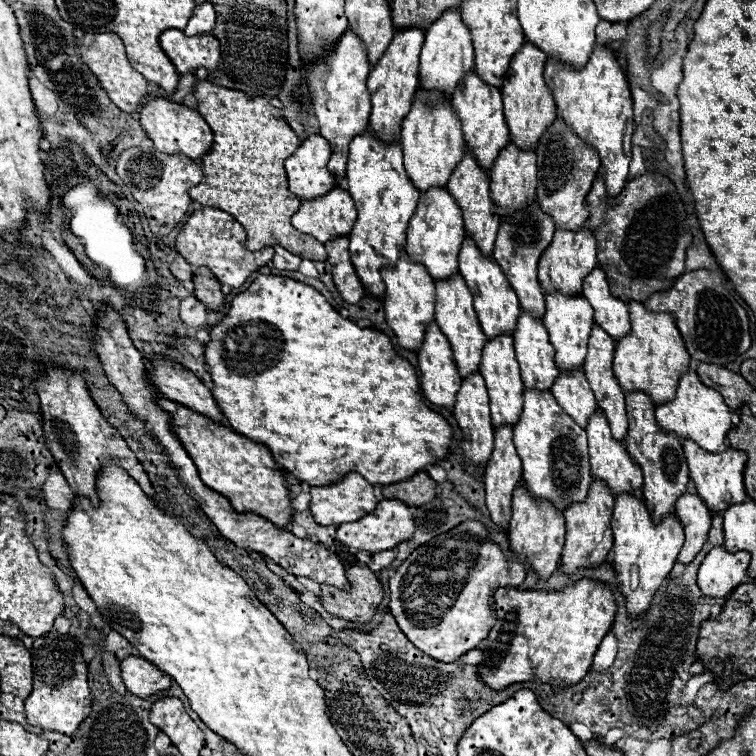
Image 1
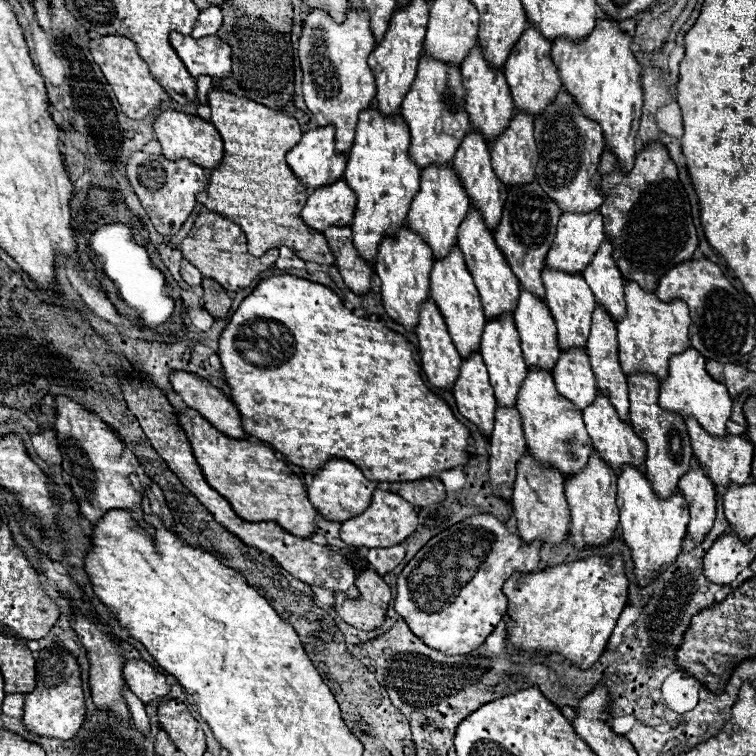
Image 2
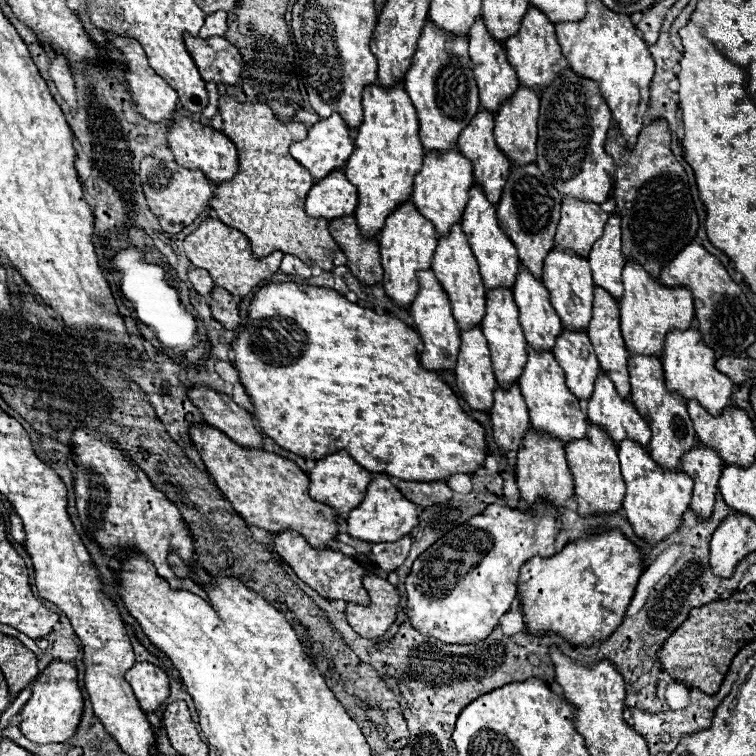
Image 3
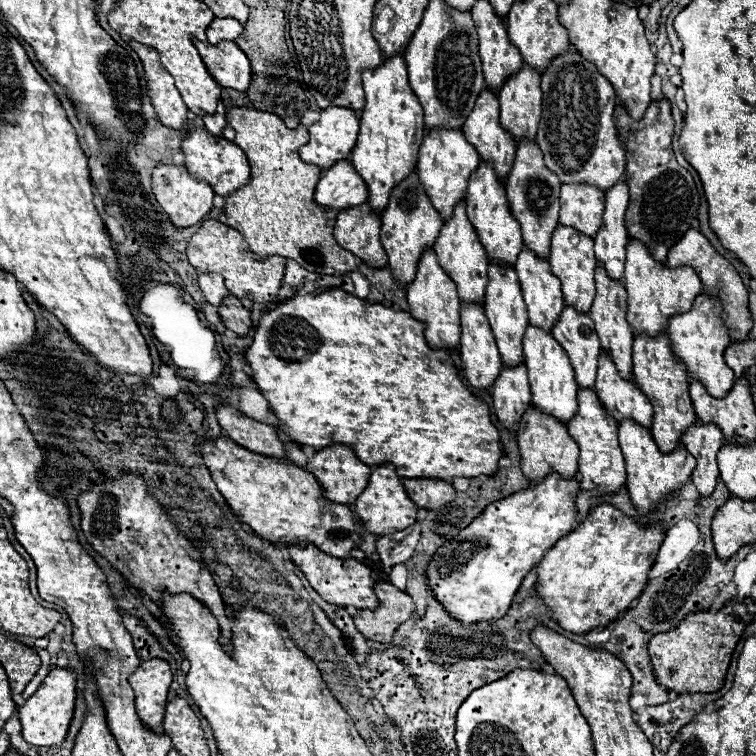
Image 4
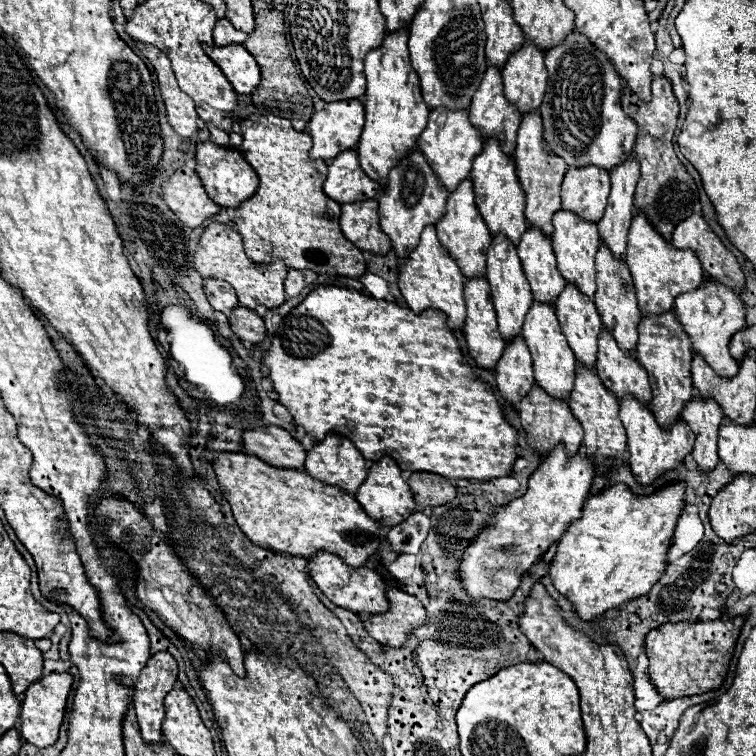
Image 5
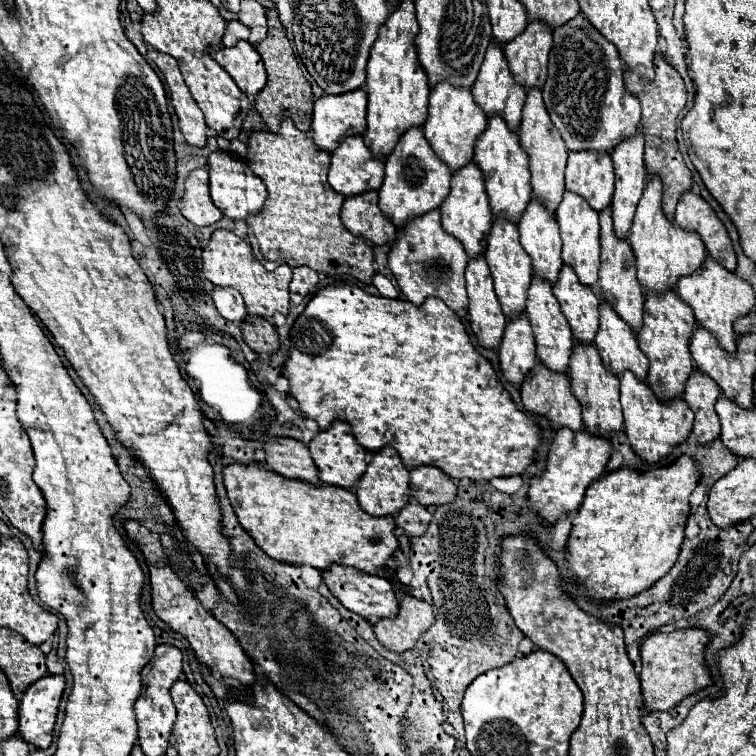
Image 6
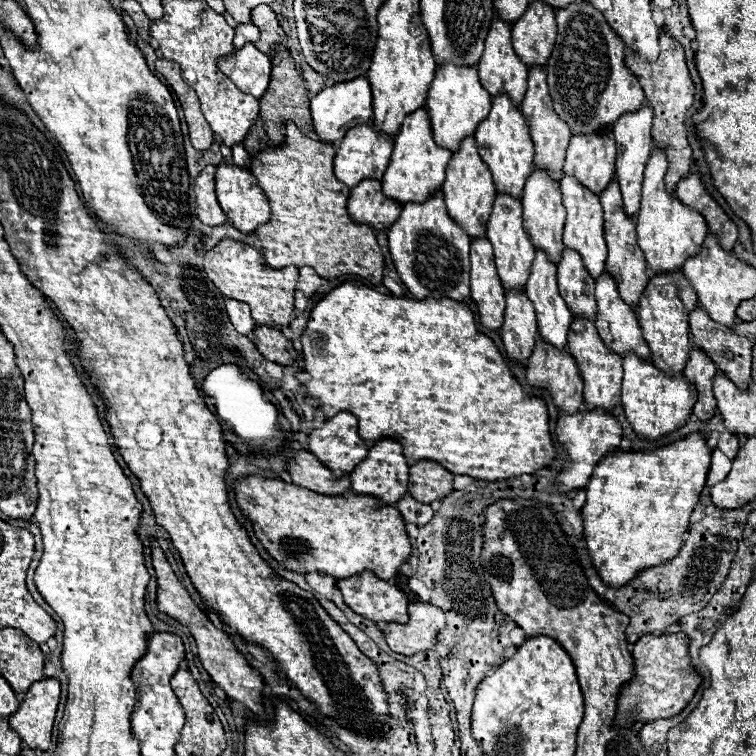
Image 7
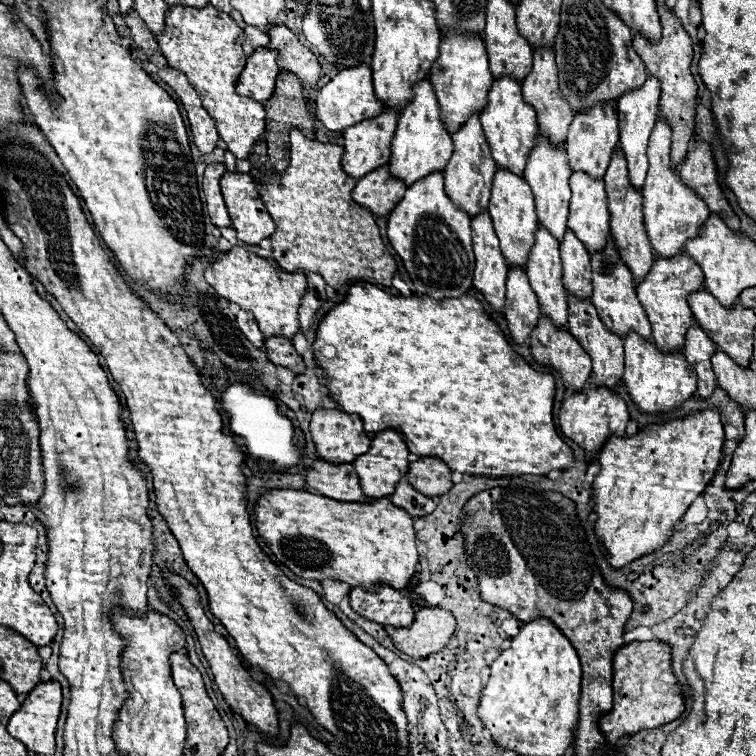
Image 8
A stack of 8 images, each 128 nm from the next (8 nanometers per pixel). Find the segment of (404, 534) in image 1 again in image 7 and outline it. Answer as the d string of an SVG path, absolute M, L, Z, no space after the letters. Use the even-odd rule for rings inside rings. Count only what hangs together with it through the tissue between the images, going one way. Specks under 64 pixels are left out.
M390 438L376 442L370 448L368 458L354 468L354 472L350 474L350 480L352 480L352 490L356 494L374 496L382 506L396 504L408 492L408 464L402 454L402 446L398 442L392 442Z

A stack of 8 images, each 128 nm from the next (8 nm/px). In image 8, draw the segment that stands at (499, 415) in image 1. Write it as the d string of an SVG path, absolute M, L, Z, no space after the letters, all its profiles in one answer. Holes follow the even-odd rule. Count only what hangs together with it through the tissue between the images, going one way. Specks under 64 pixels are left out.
M498 170L494 176L494 186L492 186L492 198L488 204L488 212L496 230L496 236L500 240L500 250L502 256L508 264L508 268L526 268L530 250L534 246L534 234L538 228L536 222L536 210L534 210L534 196L530 186L522 176L516 176L508 170Z

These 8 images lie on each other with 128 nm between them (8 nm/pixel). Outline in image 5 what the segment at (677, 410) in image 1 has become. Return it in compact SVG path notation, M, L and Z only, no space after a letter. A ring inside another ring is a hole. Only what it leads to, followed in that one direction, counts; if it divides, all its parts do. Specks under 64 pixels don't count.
M708 280L700 288L680 294L674 302L674 314L676 314L676 320L682 324L682 330L688 334L694 354L700 354L708 362L708 366L712 366L712 370L722 378L732 378L734 374L738 374L738 362L734 358L730 358L730 352L728 352L732 334L736 334L740 328L744 328L744 304L738 294L734 294L732 290L728 290L726 286L722 286L718 282ZM708 294L718 294L724 302L724 308L720 310L718 316L710 316L704 310L704 300Z

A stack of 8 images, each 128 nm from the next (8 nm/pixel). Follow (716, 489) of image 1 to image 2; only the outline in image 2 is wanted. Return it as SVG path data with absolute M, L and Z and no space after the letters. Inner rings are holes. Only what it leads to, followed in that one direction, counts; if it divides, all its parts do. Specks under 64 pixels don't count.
M692 418L686 422L686 426L688 426L688 434L690 434L692 454L694 454L696 462L702 466L702 470L708 474L710 482L716 488L728 488L728 484L742 486L742 484L748 482L754 448L752 448L752 444L748 440L744 440L744 436L730 436L730 434L726 434L724 438L712 438Z

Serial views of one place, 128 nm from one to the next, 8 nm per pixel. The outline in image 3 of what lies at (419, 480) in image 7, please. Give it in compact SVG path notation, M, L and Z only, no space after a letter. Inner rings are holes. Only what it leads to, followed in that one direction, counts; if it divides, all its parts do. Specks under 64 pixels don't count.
M444 480L436 482L398 482L396 488L414 504L428 508L452 498L452 490L446 486Z

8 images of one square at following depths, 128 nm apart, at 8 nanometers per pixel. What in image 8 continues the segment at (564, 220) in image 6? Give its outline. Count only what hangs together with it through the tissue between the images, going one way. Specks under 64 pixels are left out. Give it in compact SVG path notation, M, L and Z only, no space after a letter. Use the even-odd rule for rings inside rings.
M574 172L570 176L570 188L572 198L568 228L590 254L596 254L606 246L606 236L610 230L604 182L594 180L584 172Z

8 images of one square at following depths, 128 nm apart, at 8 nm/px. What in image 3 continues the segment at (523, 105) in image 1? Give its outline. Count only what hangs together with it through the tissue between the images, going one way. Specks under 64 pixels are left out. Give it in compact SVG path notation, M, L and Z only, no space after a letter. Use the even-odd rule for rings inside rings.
M528 8L518 34L508 38L508 42L504 46L508 52L508 62L516 70L520 86L524 84L530 90L534 90L536 94L542 94L542 90L546 90L552 84L552 80L568 66L566 58L560 52L560 46L556 42L554 24L550 24L550 20L536 8Z

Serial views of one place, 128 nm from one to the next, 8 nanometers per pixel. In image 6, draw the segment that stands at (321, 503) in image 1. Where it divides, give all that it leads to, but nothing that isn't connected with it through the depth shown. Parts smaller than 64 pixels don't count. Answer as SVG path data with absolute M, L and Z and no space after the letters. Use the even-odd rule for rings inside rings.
M336 420L332 422L332 426L320 434L316 434L316 438L308 444L312 460L318 468L318 478L324 484L330 486L338 486L338 488L352 488L360 476L364 474L366 466L368 466L368 452L354 440L352 430L348 424Z

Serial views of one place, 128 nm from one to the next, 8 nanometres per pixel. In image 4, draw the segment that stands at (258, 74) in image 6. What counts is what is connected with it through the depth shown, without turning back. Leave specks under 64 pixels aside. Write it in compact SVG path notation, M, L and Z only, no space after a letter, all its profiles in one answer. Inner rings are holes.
M196 38L192 42L198 48L210 76L220 86L234 88L240 92L244 92L250 86L250 60L234 42L208 44Z

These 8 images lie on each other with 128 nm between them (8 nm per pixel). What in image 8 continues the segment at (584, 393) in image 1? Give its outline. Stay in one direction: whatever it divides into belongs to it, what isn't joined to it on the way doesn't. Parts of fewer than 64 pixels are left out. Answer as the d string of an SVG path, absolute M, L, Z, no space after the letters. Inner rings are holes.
M566 230L562 242L560 242L560 256L562 256L562 282L568 294L590 300L592 296L592 272L590 272L590 254L580 244L578 238L570 230Z

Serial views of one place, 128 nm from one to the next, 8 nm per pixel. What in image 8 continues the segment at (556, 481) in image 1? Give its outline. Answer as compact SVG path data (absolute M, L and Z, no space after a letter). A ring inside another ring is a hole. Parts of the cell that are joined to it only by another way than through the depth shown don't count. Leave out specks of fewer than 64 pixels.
M544 228L536 230L536 242L534 242L534 248L530 250L526 274L528 274L532 290L538 296L542 314L548 316L556 328L566 328L566 322L568 322L568 292L562 286L562 262L560 262L560 254L558 254L558 242Z

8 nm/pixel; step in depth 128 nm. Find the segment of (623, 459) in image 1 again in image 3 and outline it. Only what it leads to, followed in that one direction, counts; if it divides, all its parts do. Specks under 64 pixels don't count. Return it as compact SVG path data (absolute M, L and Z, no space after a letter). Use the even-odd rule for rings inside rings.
M606 374L596 378L594 394L586 408L586 418L594 426L602 426L608 438L618 446L622 440L636 440L640 446L648 446L650 428L646 420L636 412L630 400L624 400L612 388Z

